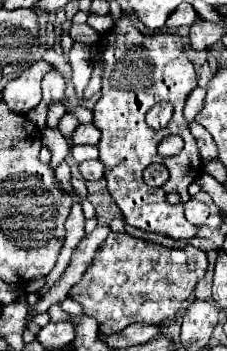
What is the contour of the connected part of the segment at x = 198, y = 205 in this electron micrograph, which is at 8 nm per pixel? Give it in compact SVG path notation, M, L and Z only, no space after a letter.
M190 199L190 201L184 205L184 209L186 209L186 219L188 219L190 223L194 223L194 225L206 223L206 219L208 219L208 205L206 205L206 203L202 203L202 201L198 201L198 199Z

